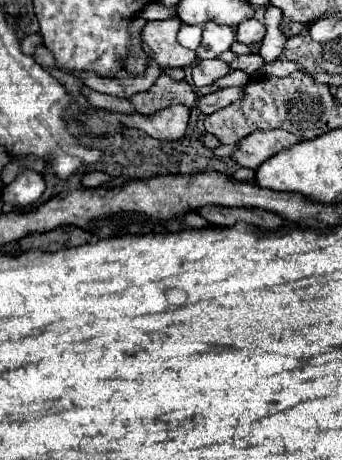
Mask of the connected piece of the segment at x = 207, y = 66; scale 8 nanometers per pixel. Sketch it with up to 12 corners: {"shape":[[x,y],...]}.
{"shape":[[200,60],[192,70],[192,82],[214,84],[232,74],[224,60]]}

